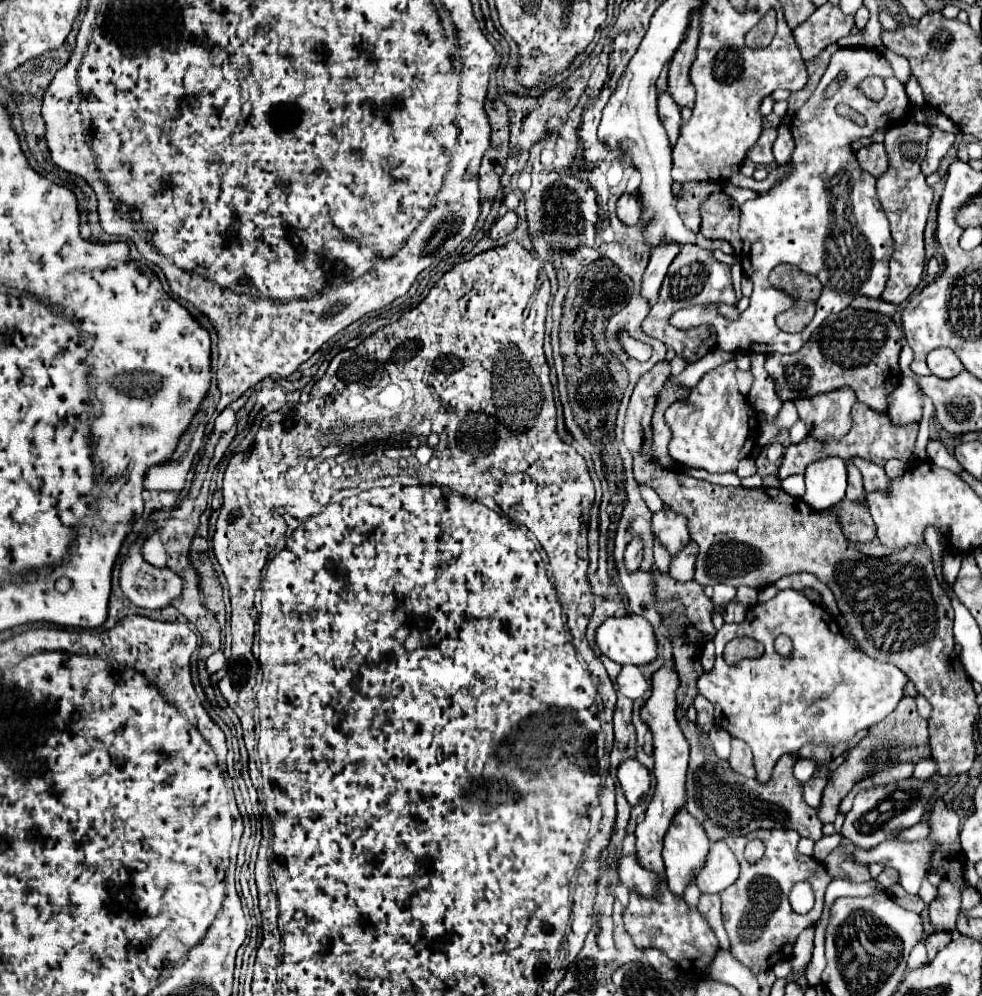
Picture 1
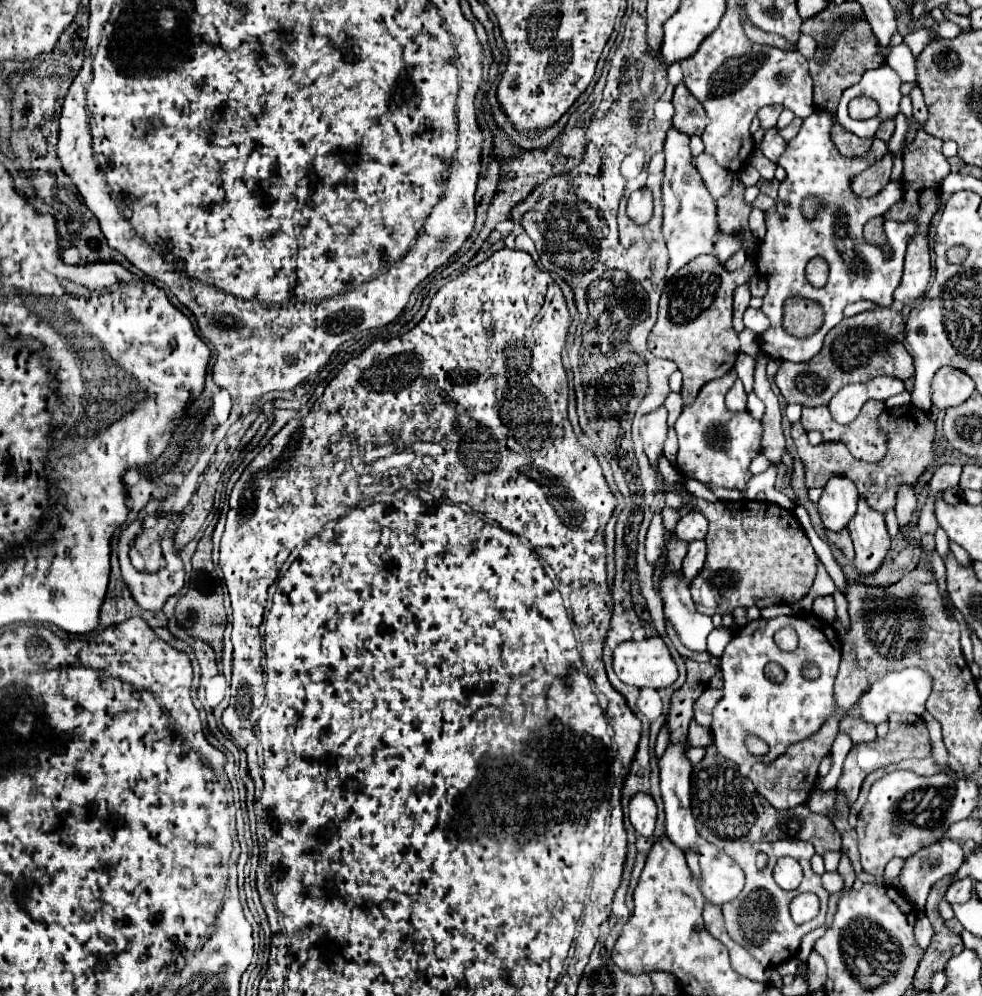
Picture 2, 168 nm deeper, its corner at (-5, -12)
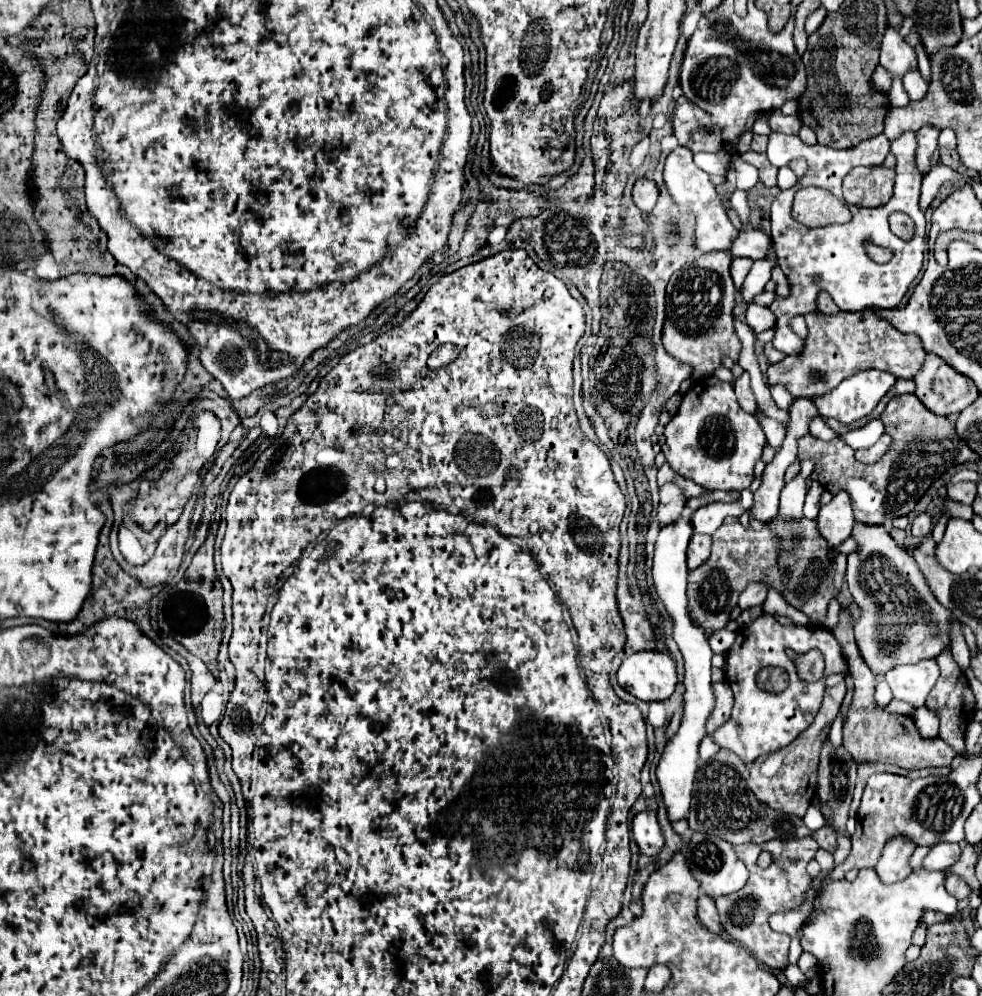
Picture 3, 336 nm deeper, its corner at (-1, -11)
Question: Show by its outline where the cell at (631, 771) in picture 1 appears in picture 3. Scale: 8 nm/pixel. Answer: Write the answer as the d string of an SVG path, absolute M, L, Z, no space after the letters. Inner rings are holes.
M640 812L632 820L632 836L634 836L640 852L650 858L658 856L664 846L664 836L662 836L662 830L658 826L654 812Z

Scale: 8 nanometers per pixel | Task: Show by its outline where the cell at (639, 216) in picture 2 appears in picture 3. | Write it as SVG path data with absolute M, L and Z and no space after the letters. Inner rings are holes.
M640 178L636 180L634 184L634 192L632 192L632 198L634 198L634 204L642 210L642 212L652 212L652 208L656 206L656 200L658 200L658 184L654 180L648 180L648 178Z

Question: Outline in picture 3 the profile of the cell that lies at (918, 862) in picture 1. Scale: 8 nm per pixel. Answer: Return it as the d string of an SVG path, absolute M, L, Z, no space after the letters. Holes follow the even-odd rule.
M942 842L930 850L930 854L924 858L922 864L926 864L928 870L948 870L960 858L960 854L962 852L958 844Z

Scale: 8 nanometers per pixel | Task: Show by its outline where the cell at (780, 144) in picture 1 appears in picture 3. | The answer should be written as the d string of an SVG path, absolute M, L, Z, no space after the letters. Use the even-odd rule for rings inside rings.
M788 166L780 168L780 172L778 172L778 188L780 188L780 190L792 188L796 182L798 182L798 178L796 178L796 174L794 174Z

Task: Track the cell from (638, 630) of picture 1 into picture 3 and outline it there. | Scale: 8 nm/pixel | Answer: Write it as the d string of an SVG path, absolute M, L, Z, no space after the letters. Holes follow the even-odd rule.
M636 652L624 658L618 684L642 702L668 700L678 684L676 662L662 652Z

